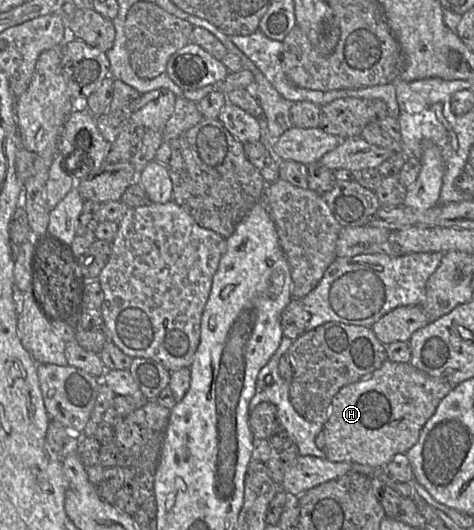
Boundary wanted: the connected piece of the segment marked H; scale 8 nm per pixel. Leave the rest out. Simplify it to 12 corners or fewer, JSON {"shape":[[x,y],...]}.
{"shape":[[386,360],[342,387],[322,428],[332,462],[406,454],[453,387]]}

